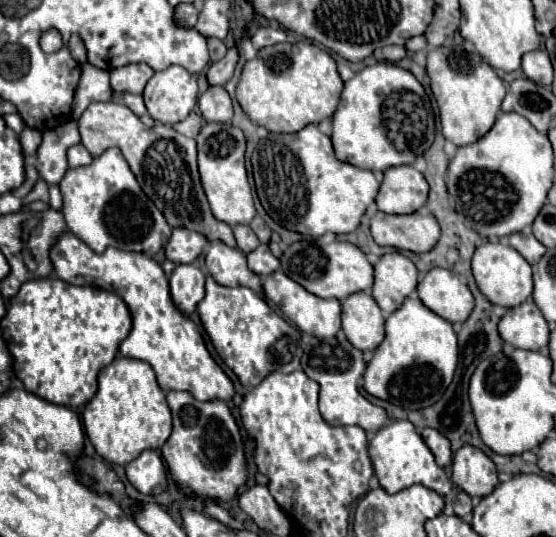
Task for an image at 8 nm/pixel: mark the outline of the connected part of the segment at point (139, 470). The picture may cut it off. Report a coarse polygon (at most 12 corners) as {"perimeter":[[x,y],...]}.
{"perimeter":[[143,451],[125,467],[129,483],[143,495],[167,489],[157,451]]}

